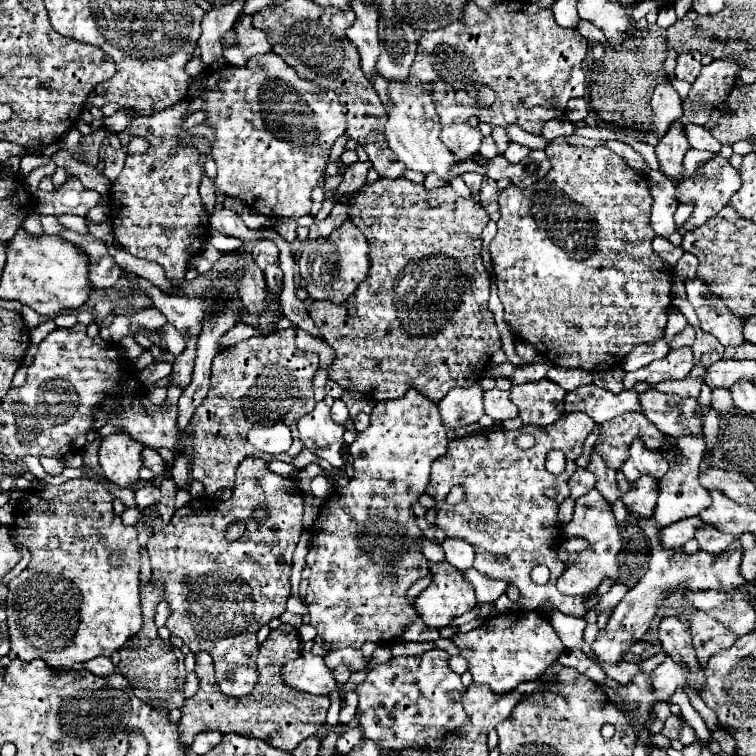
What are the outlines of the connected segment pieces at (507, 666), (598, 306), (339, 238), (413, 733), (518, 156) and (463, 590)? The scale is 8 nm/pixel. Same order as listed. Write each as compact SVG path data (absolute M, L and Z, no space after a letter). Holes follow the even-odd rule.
M517 613L517 615L497 615L483 621L481 627L453 637L469 663L469 673L475 683L489 685L495 695L507 695L517 685L525 681L537 681L543 671L557 661L557 657L567 651L557 633L553 631L547 617L541 613Z
M553 139L545 147L547 159L551 163L549 173L535 185L527 189L519 187L505 187L499 193L499 207L501 207L501 217L497 221L497 235L489 245L491 259L493 259L493 269L497 273L497 285L499 285L499 299L505 307L505 321L511 327L511 333L519 337L521 341L527 341L537 347L539 355L547 357L551 365L557 367L567 367L567 369L585 369L585 371L607 371L611 367L619 367L623 363L623 357L629 355L637 345L641 343L651 343L663 337L663 329L667 323L667 313L671 307L671 281L673 273L669 273L669 267L657 257L657 253L651 249L651 241L655 237L655 231L649 225L649 209L651 209L651 193L647 179L633 171L619 155L605 147L573 147L565 139ZM573 249L573 257L565 251Z
M347 219L327 239L307 241L297 263L301 269L301 277L305 279L305 289L311 299L327 299L335 305L341 305L347 301L349 295L357 291L357 287L369 275L369 267L371 267L369 243L363 237L363 233L355 227L355 223Z
M431 649L413 657L393 657L391 661L377 665L367 673L365 681L355 689L359 693L359 727L363 727L365 737L373 741L381 741L383 749L403 749L403 747L439 747L437 739L451 729L459 729L467 719L461 707L461 691L463 683L457 673L453 673L447 665L449 655L441 649Z
M509 143L507 151L505 151L503 155L505 155L505 159L507 159L507 161L517 163L517 161L521 161L527 153L529 153L529 149L527 149L527 147L523 147L523 145L519 145L519 143Z
M447 561L433 563L431 573L435 577L415 599L415 607L427 627L439 629L449 625L455 617L471 611L477 605L477 599L473 585L465 581L461 571L451 567Z

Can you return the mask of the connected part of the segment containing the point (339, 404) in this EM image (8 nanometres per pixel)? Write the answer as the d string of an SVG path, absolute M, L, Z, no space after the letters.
M337 399L337 401L333 403L331 415L333 415L333 419L335 419L339 425L345 425L345 423L349 421L349 411L347 411L347 407L345 407L345 403L343 403L341 399Z

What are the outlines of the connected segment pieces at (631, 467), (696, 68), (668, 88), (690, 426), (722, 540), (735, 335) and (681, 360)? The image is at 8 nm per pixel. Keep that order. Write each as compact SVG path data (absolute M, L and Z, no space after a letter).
M635 439L627 453L629 457L619 469L627 481L639 479L639 475L651 475L655 479L661 479L669 469L669 463L663 459L663 455L659 451L647 449L641 439Z
M689 51L677 57L677 67L675 67L675 77L681 81L693 83L701 71L701 53L699 51Z
M671 79L661 81L655 87L655 93L651 97L651 107L653 107L653 133L661 139L667 131L667 127L675 121L681 119L683 115L683 101L675 87L671 85Z
M649 389L639 395L643 399L645 417L665 435L679 441L687 435L695 435L705 439L701 419L703 415L697 411L697 399L685 399L675 393L659 393L657 389Z
M705 525L695 533L695 539L699 541L699 549L701 551L709 551L709 553L719 553L719 551L727 551L731 547L735 547L737 539L733 535L723 535L719 529Z
M695 277L685 281L687 299L695 307L695 313L701 321L701 329L711 333L721 342L721 345L741 345L743 343L743 319L727 313L725 303L717 301L717 297L709 291L709 285Z
M669 351L663 359L653 361L633 373L625 373L623 389L633 389L637 383L657 385L667 379L683 379L691 371L691 351Z

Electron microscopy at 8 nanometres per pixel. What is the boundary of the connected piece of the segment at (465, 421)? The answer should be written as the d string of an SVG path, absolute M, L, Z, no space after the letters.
M473 383L471 387L453 387L439 401L439 413L441 413L443 425L449 429L459 429L459 427L477 423L485 413L483 389L479 387L479 383Z

